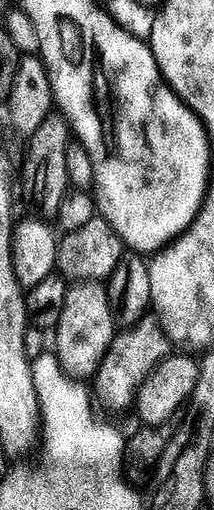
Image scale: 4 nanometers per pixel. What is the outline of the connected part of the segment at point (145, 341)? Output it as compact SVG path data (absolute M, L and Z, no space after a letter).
M145 316L136 323L135 326L127 329L115 339L111 339L105 357L100 362L100 371L96 374L96 390L94 386L94 398L97 403L100 402L108 410L128 410L133 409L134 403L137 401L137 394L142 389L144 382L152 376L158 367L170 357L170 339L165 334L164 329L160 327L159 321L155 317Z

